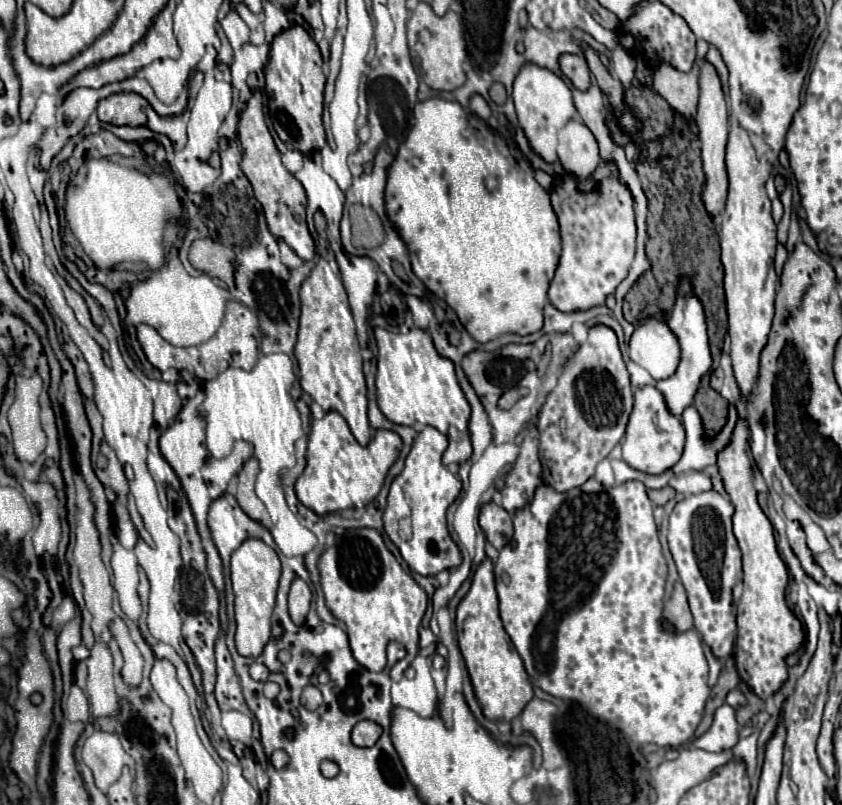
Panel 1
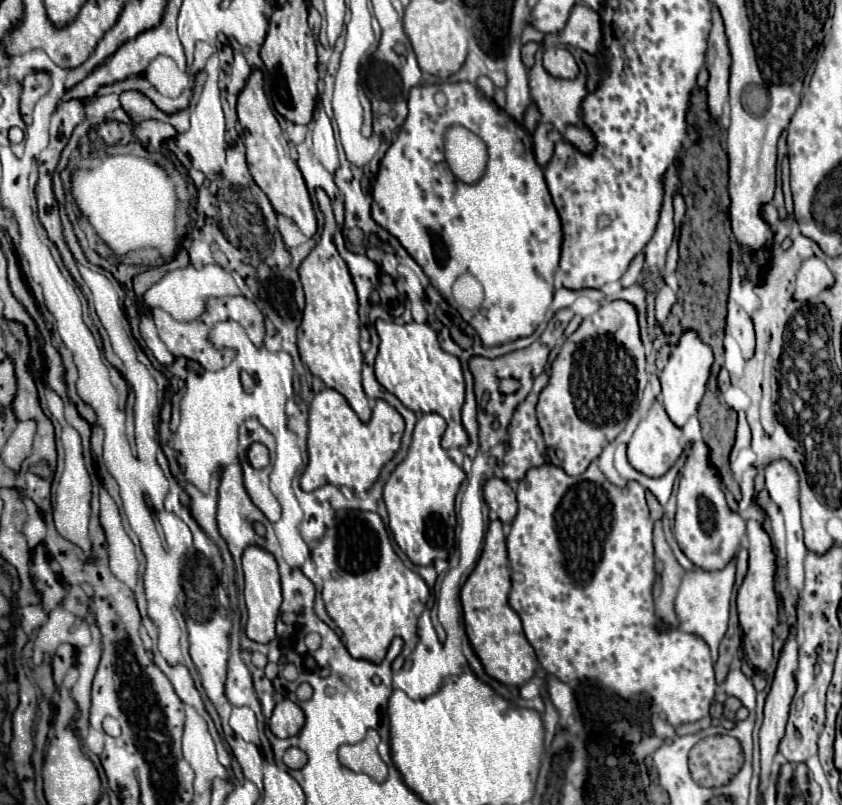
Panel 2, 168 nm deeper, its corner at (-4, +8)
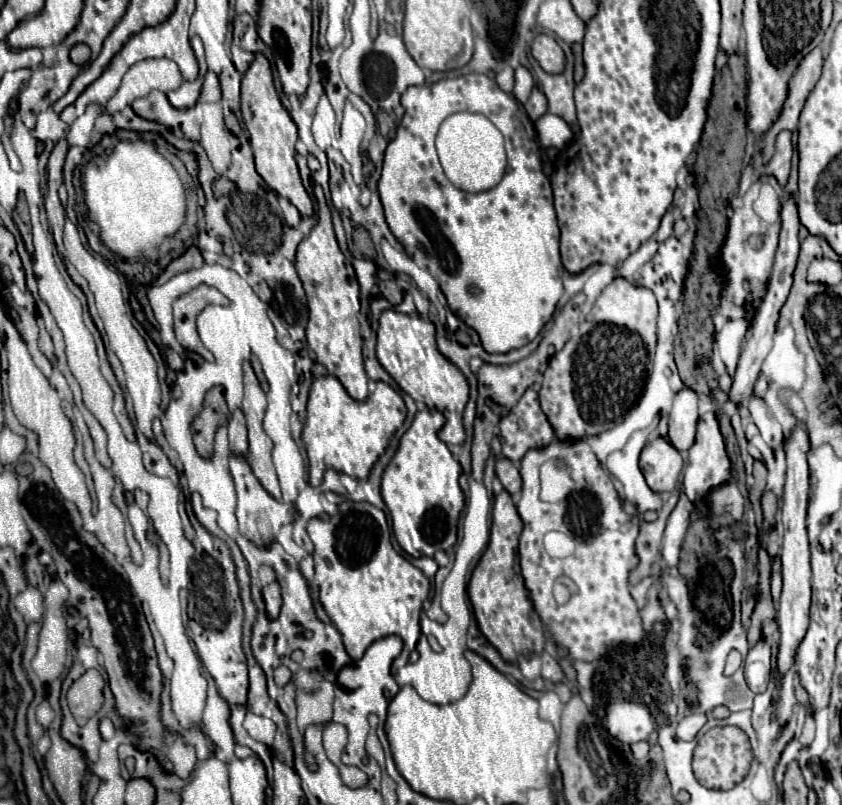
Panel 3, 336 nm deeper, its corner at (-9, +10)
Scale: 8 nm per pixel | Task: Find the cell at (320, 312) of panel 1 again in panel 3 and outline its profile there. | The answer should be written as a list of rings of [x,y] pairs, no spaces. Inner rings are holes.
[[[319,184],[313,186],[313,192],[319,202],[319,222],[313,226],[311,234],[301,240],[297,248],[295,268],[303,282],[307,304],[309,304],[309,322],[307,322],[307,342],[315,352],[317,360],[333,374],[355,400],[365,400],[367,390],[367,374],[363,368],[361,346],[363,338],[359,332],[359,284],[351,266],[345,264],[345,256],[337,246],[331,212],[327,208],[323,190]]]

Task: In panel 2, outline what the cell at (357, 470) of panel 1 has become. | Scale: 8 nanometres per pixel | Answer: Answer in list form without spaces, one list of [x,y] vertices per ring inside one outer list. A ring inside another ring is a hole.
[[[324,388],[310,404],[308,418],[308,466],[300,478],[300,488],[312,492],[326,484],[348,486],[354,494],[364,494],[376,482],[382,466],[398,452],[404,432],[402,416],[386,404],[386,412],[374,412],[368,424],[362,424],[350,404],[336,390]]]

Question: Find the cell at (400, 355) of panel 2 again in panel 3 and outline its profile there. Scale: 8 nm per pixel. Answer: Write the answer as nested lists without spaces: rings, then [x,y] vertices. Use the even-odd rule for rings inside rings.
[[[383,310],[377,330],[377,358],[381,366],[393,376],[393,380],[415,400],[425,402],[429,408],[437,408],[445,416],[445,426],[439,438],[445,444],[463,444],[463,408],[469,400],[469,384],[465,376],[455,368],[435,344],[435,326],[419,316],[407,316],[397,310]]]

